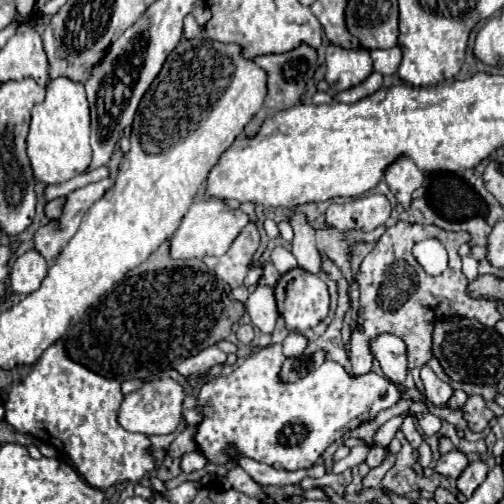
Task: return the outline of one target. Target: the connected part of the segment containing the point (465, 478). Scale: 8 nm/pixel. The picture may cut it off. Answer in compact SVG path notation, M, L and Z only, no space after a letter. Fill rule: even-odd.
M472 461L458 477L458 491L464 497L472 497L472 493L486 479L486 475L488 475L488 465L484 461Z

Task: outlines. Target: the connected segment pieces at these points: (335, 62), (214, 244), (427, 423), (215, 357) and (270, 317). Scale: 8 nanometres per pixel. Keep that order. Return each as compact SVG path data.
M328 45L326 49L326 83L336 91L346 91L356 87L372 73L372 59L366 49L342 49L336 45Z
M216 199L194 203L184 215L180 227L170 237L170 257L172 259L204 259L206 255L220 257L228 251L232 241L238 237L242 227L248 223L248 217L240 209L228 209Z
M418 415L418 423L426 435L437 435L441 429L441 421L436 416Z
M212 345L212 347L204 349L204 351L200 351L198 355L184 359L176 369L182 375L192 375L192 373L204 373L210 367L222 365L222 363L226 363L226 353L220 351L216 345Z
M256 287L254 293L250 293L248 301L248 315L252 323L262 331L262 333L272 333L276 319L278 319L278 309L276 309L276 299L274 299L274 289L272 287Z

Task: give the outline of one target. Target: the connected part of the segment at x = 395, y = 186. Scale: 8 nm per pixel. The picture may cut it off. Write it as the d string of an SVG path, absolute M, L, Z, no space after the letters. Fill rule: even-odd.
M400 155L392 165L388 165L384 179L394 197L398 199L398 203L410 207L414 189L418 189L424 183L424 173L414 165L410 157Z

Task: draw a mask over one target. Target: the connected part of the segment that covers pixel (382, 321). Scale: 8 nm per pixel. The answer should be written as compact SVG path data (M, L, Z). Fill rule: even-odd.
M400 221L394 227L386 229L386 233L378 239L374 251L368 253L358 267L360 311L358 311L358 329L352 333L352 339L350 339L352 375L358 377L364 373L370 373L372 353L368 349L368 341L384 331L398 335L406 343L408 369L416 369L426 365L432 359L430 333L432 333L434 321L440 321L442 317L450 317L450 315L466 315L480 321L482 325L494 327L494 323L502 319L496 309L496 301L472 299L466 295L468 279L462 275L462 269L460 269L462 263L458 257L458 247L468 241L470 241L468 233L442 231L434 225L410 225ZM422 239L438 239L448 251L448 257L450 257L448 269L438 277L426 275L412 255L412 245ZM420 305L432 311L420 311Z

